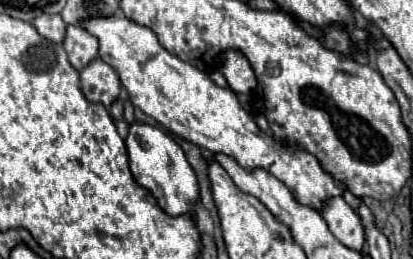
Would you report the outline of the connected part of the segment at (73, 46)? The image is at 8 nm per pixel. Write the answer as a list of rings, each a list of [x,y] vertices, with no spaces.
[[[66,26],[66,36],[62,46],[68,54],[70,64],[76,70],[82,70],[88,62],[92,62],[98,56],[98,40],[80,26]]]

